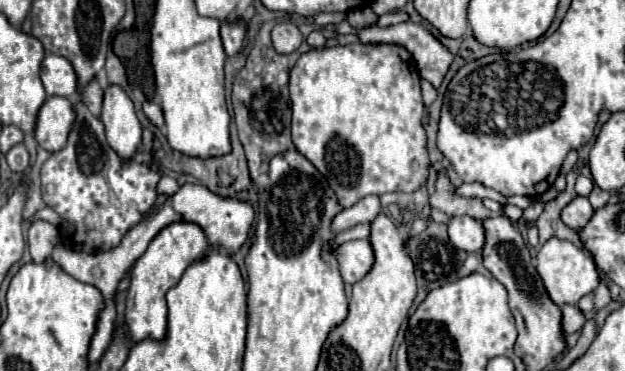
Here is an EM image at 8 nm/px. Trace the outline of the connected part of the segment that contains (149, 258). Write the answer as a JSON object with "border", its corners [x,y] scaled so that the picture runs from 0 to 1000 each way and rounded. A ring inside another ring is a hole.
{"border":[[[277,598],[264,609],[235,663],[235,674],[222,690],[210,728],[210,771],[203,787],[203,836],[200,863],[206,879],[206,900],[213,922],[248,911],[258,916],[264,906],[267,884],[267,825],[264,825],[264,787],[277,776],[296,722],[325,695],[334,674],[334,652],[328,642],[328,625],[322,609],[309,598]]]}

